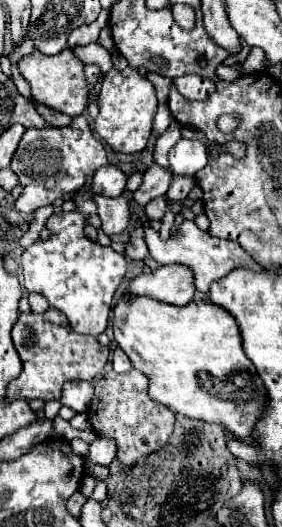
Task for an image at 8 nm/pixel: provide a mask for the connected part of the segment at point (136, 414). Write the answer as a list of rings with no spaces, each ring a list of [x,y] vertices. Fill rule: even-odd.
[[[131,369],[127,373],[109,371],[95,383],[95,397],[87,409],[87,417],[91,421],[93,431],[101,437],[115,439],[119,449],[117,459],[125,467],[131,467],[141,457],[161,449],[173,433],[175,413],[165,405],[153,401],[147,389],[149,377],[145,377],[145,373],[137,369]]]

